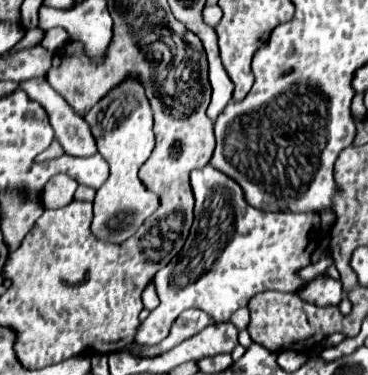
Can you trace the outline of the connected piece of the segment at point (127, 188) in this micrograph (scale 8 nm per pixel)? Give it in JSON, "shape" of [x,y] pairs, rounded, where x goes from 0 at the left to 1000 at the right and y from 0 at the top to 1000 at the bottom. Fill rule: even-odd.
{"shape":[[[372,208],[340,213],[329,229],[302,240],[253,293],[231,309],[236,331],[247,336],[247,352],[264,373],[269,411],[291,427],[302,464],[291,485],[264,507],[258,544],[253,544],[253,624],[269,640],[285,645],[340,645],[351,629],[372,619],[372,608],[389,597],[399,576],[416,571],[416,560],[432,549],[432,528],[405,512],[383,480],[372,475],[372,459],[383,437],[405,421],[421,368],[416,368],[416,304],[399,272],[399,256],[389,245],[389,229]]]}

